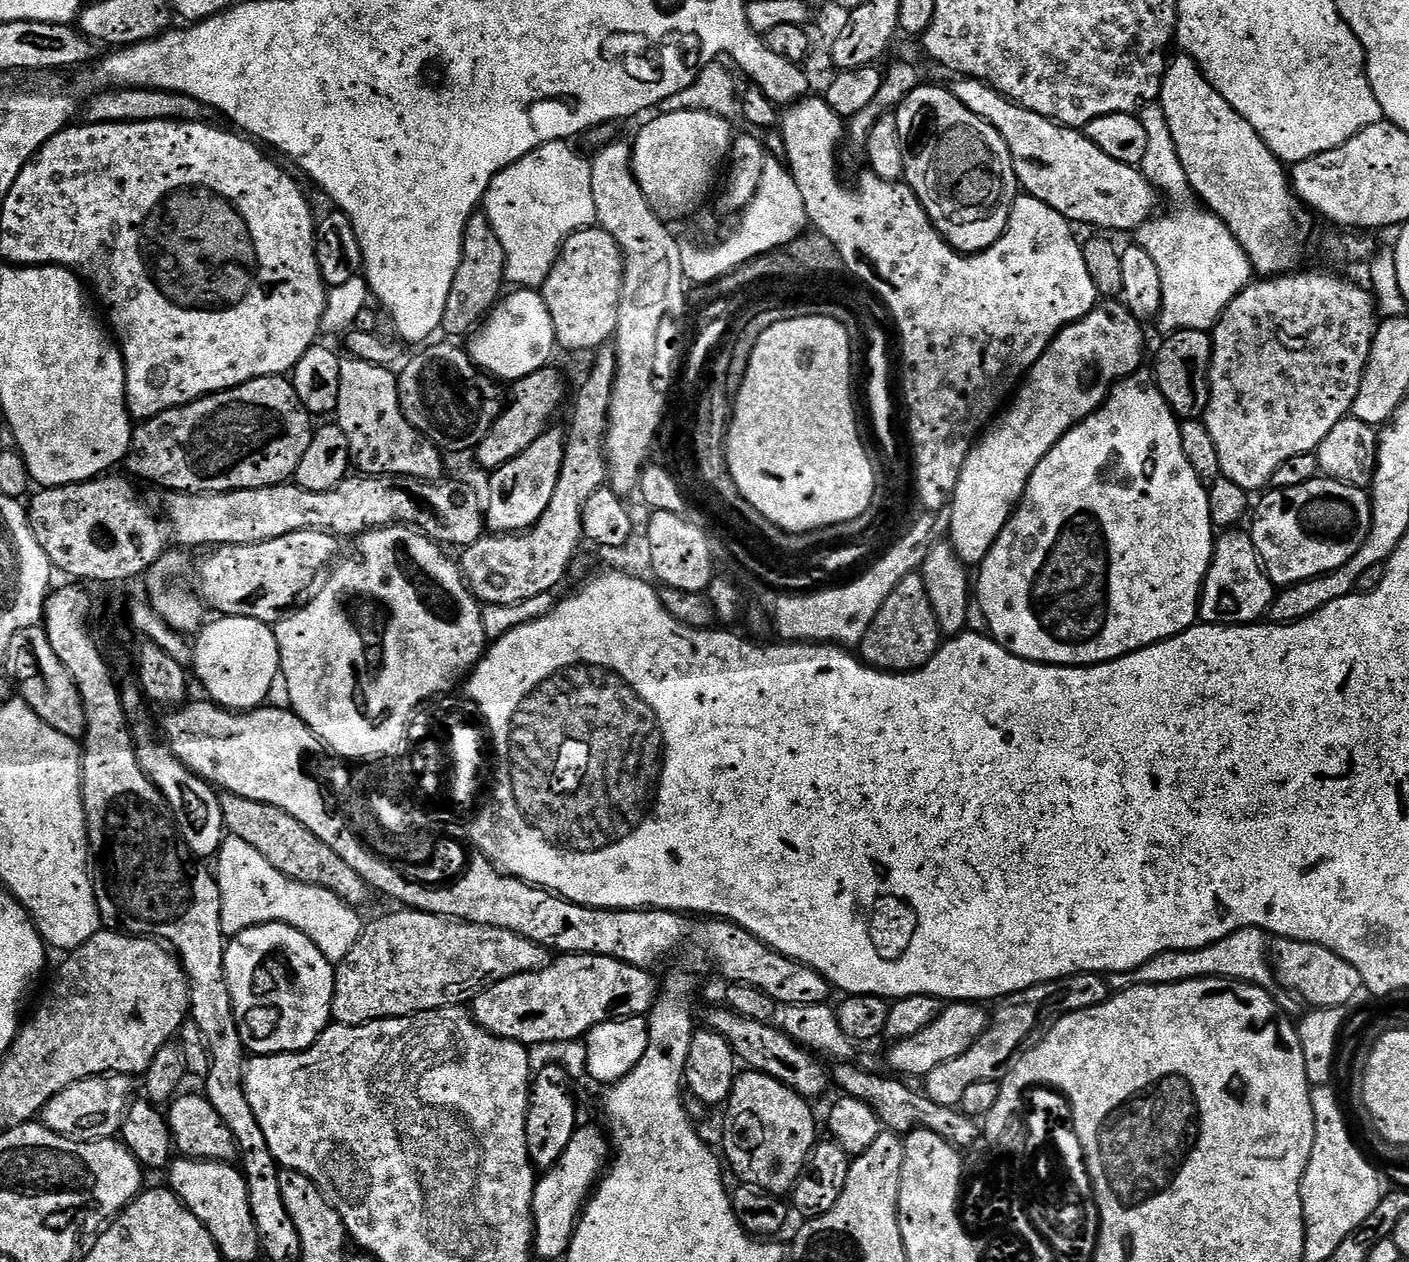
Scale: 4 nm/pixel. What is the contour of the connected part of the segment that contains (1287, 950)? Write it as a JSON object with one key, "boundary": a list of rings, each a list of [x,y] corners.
{"boundary":[[[1273,939],[1270,944],[1270,963],[1275,983],[1297,992],[1312,1008],[1344,1008],[1362,992],[1358,970],[1354,970],[1354,966],[1350,966],[1350,962],[1343,960],[1338,953],[1329,953],[1317,944]]]}

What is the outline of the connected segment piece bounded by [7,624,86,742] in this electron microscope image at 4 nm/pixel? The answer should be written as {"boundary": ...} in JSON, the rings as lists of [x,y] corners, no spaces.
{"boundary":[[[35,624],[23,628],[14,634],[14,638],[10,638],[7,663],[18,663],[20,652],[29,652],[32,655],[32,673],[24,680],[22,699],[36,711],[42,722],[46,722],[46,726],[54,726],[54,730],[58,730],[58,734],[66,734],[66,738],[83,741],[86,732],[86,706],[82,706],[82,694],[79,693],[70,671],[66,670],[61,659],[54,654],[43,626]]]}

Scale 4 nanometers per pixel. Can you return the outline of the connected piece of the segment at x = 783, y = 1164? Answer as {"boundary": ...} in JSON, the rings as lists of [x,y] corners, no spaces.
{"boundary":[[[744,1070],[732,1083],[732,1095],[726,1104],[729,1108],[724,1120],[722,1156],[727,1167],[732,1167],[743,1183],[787,1197],[800,1181],[808,1157],[818,1143],[816,1116],[808,1105],[811,1103],[764,1072]]]}

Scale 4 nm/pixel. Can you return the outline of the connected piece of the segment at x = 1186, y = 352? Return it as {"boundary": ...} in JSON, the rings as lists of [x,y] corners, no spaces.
{"boundary":[[[1182,330],[1173,332],[1156,356],[1154,379],[1180,420],[1198,420],[1208,405],[1208,370],[1212,367],[1212,338],[1208,332]]]}

